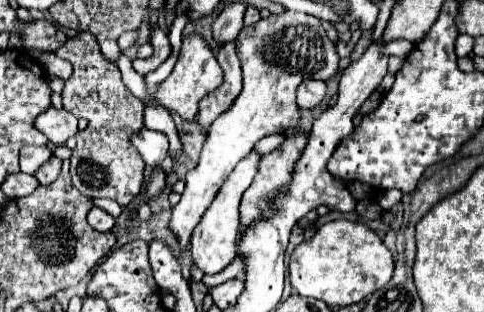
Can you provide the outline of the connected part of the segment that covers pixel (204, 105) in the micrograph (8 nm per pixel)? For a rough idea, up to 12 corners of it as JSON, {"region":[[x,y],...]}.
{"region":[[235,42],[217,50],[223,82],[199,104],[197,120],[209,132],[241,92]]}

